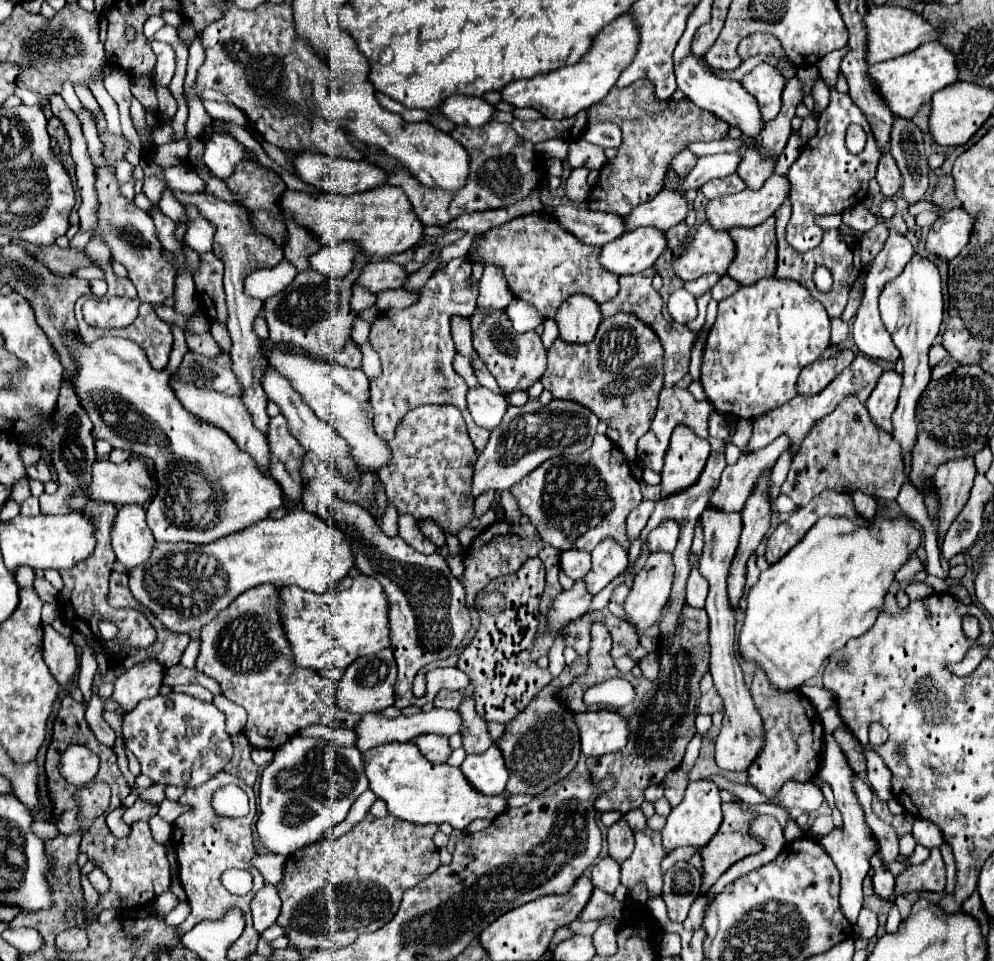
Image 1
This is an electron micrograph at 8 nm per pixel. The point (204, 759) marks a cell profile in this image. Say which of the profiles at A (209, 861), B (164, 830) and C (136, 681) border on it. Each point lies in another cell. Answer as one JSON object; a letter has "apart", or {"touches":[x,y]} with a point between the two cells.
{"A":{"touches":[206,781]},"B":"apart","C":{"touches":[139,702]}}

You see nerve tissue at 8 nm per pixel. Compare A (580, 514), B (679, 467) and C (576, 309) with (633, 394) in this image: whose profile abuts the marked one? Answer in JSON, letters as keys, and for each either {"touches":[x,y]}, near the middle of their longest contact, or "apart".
{"A":{"touches":[622,453]},"B":"apart","C":{"touches":[583,342]}}

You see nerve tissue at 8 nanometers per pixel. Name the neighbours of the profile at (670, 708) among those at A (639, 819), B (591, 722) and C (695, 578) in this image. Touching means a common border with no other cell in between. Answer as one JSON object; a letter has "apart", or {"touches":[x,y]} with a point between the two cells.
{"A":{"touches":[631,810]},"B":{"touches":[627,738]},"C":{"touches":[692,606]}}

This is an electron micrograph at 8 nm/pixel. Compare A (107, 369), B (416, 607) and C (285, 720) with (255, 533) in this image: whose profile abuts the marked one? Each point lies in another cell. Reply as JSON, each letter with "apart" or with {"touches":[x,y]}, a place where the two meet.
{"A":{"touches":[216,539]},"B":{"touches":[333,525]},"C":{"touches":[234,599]}}

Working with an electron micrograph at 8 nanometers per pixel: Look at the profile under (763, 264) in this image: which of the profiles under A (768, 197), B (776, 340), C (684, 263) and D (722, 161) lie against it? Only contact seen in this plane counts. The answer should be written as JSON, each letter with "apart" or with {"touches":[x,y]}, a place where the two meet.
{"A":{"touches":[751,226]},"B":{"touches":[757,280]},"C":{"touches":[734,250]},"D":"apart"}

